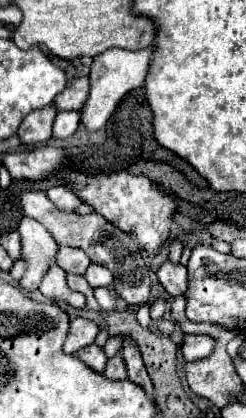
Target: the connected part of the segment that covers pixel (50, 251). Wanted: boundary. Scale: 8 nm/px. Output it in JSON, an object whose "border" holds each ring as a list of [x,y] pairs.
{"border":[[[22,218],[18,232],[22,236],[22,254],[26,262],[26,272],[18,284],[26,292],[36,292],[50,262],[56,260],[58,246],[52,234],[32,218]]]}

